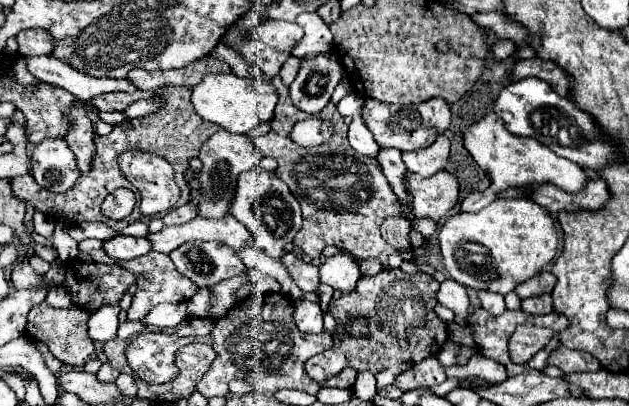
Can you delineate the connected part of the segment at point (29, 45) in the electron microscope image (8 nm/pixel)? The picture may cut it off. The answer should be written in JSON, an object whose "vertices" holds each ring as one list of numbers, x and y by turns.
{"vertices":[[42,28,22,30,16,40,20,44,20,56,50,56,52,52,52,36]]}

